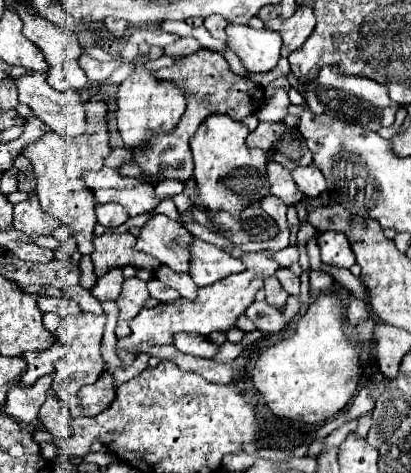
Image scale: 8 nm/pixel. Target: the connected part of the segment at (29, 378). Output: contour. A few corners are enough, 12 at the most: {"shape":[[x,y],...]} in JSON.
{"shape":[[55,341],[45,351],[25,353],[27,371],[23,387],[31,387],[39,377],[49,375],[55,361],[65,355],[65,347]]}

